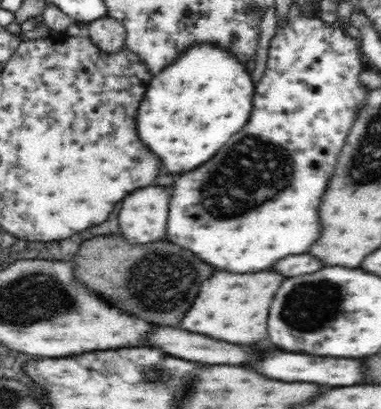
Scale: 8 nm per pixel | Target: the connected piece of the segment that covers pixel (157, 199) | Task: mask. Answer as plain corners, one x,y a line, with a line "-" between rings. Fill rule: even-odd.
164,189
134,191
124,199
120,229
130,243
154,243
166,239
166,213
170,193

